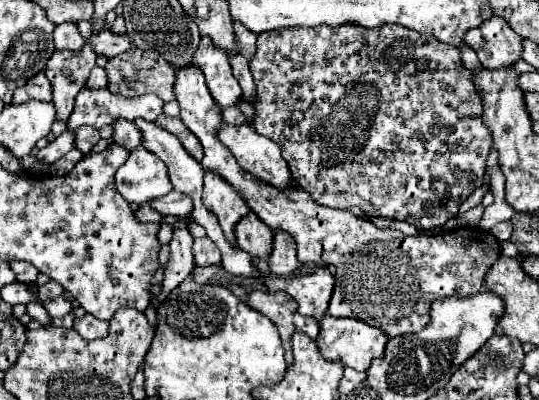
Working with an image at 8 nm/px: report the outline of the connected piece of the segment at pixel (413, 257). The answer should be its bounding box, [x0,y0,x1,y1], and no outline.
[174,66,500,338]

